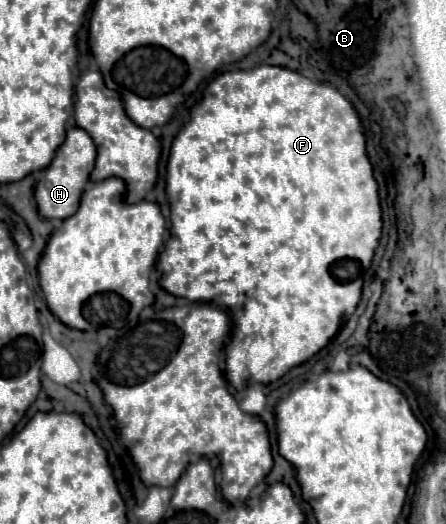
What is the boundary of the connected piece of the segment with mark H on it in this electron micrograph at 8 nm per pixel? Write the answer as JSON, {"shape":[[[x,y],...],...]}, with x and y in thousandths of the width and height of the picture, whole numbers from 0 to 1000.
{"shape":[[[175,240],[152,244],[152,260],[143,275],[130,282],[117,313],[103,321],[99,340],[81,347],[76,374],[85,385],[85,405],[99,416],[135,416],[135,420],[161,412],[179,393],[179,374],[188,366],[188,355],[202,344],[211,309],[215,309],[215,275],[202,263],[202,256]]]}

